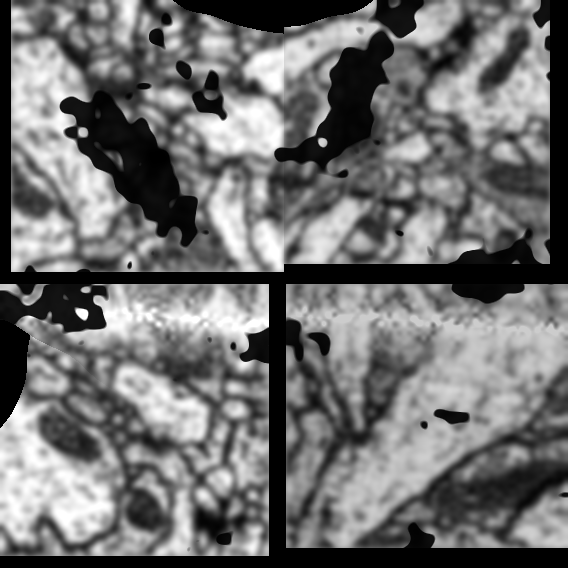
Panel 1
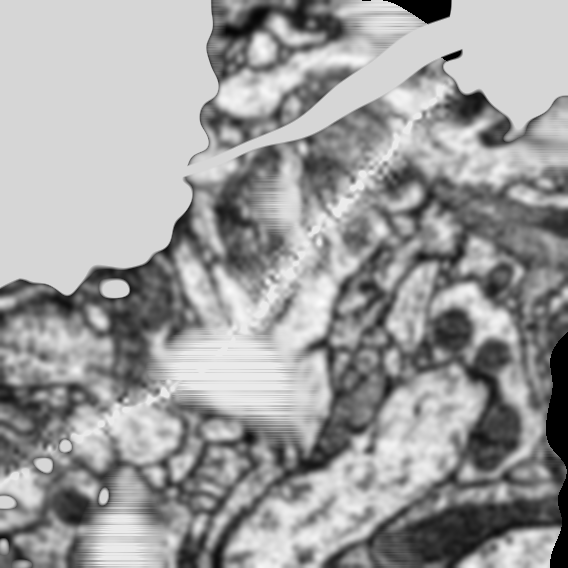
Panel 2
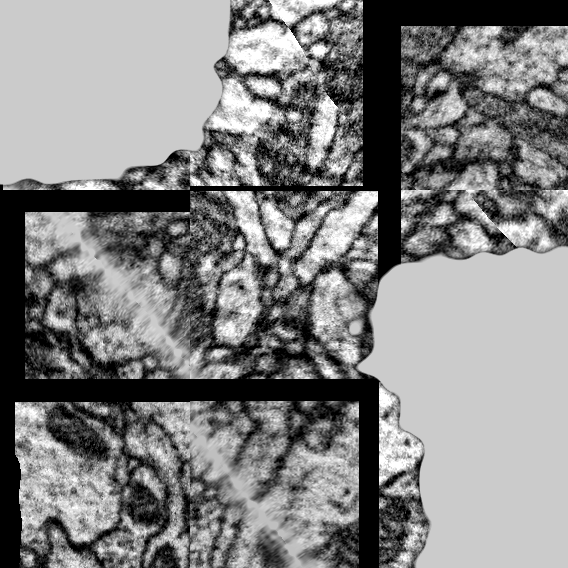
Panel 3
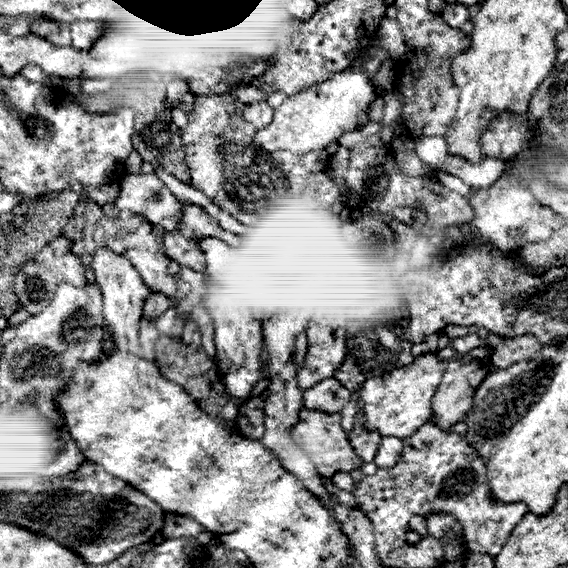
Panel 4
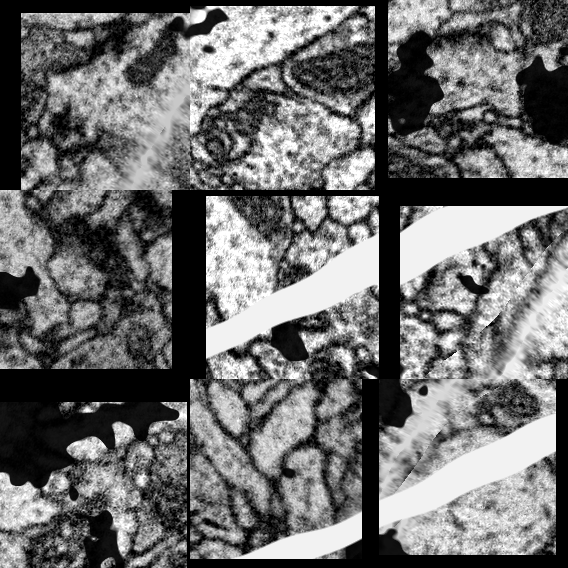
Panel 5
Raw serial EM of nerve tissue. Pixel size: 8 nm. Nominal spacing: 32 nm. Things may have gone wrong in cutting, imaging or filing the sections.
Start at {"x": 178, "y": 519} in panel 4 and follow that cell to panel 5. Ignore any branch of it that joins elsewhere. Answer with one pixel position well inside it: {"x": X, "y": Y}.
{"x": 267, "y": 80}

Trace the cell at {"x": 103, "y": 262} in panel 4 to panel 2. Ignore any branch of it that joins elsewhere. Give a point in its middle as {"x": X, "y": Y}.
{"x": 406, "y": 318}

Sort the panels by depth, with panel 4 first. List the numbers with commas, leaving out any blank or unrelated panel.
4, 5, 2, 3, 1

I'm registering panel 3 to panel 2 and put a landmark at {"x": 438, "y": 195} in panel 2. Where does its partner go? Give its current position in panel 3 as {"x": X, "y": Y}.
{"x": 475, "y": 105}

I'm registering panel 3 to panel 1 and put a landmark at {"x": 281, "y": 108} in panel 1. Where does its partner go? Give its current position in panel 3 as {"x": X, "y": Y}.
{"x": 252, "y": 88}

